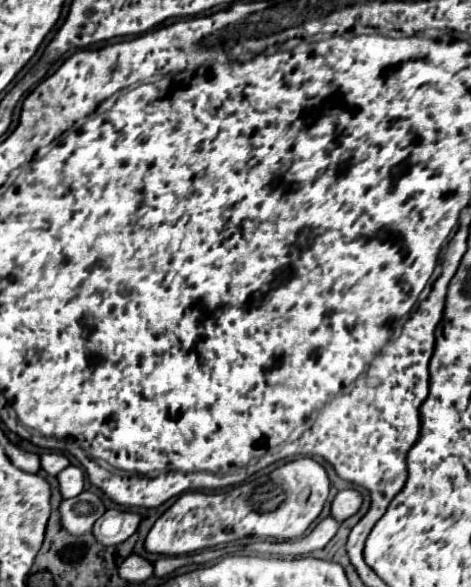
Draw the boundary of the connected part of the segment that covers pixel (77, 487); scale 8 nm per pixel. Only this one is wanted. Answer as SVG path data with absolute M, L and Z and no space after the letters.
M67 466L67 470L59 472L59 486L61 486L61 496L75 498L77 494L83 492L83 472L77 466Z

